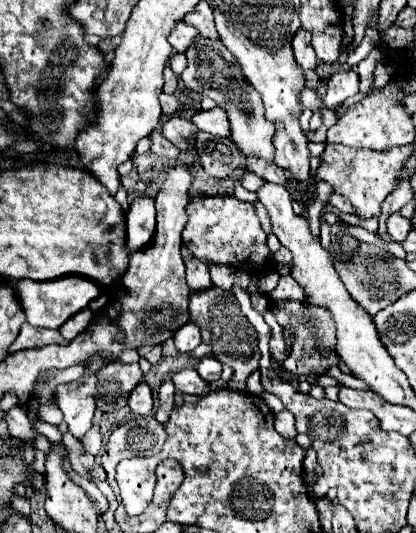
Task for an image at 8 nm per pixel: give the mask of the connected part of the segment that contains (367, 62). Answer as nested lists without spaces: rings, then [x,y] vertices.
[[[369,54],[363,62],[359,62],[357,66],[357,72],[359,72],[359,78],[361,78],[361,88],[365,94],[371,94],[371,92],[379,92],[379,90],[373,90],[373,70],[375,70],[375,64],[377,64],[377,56]]]

